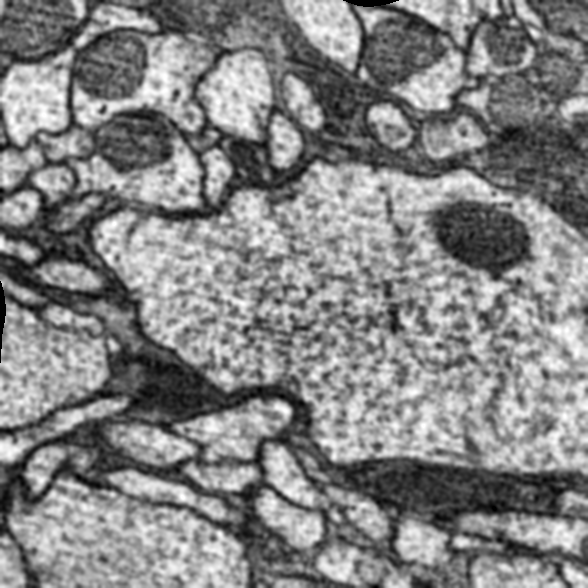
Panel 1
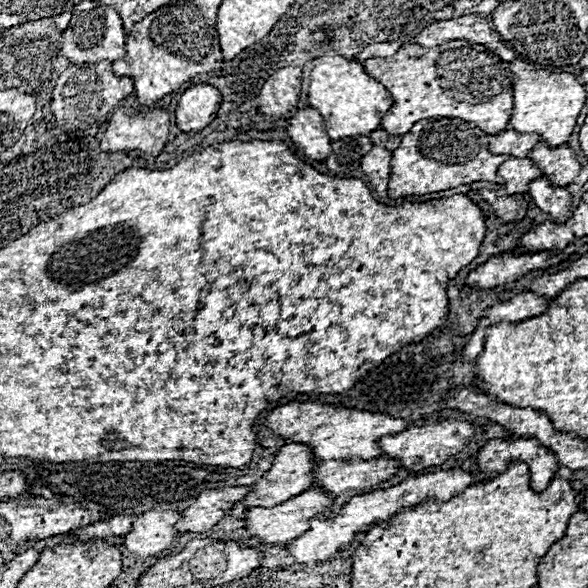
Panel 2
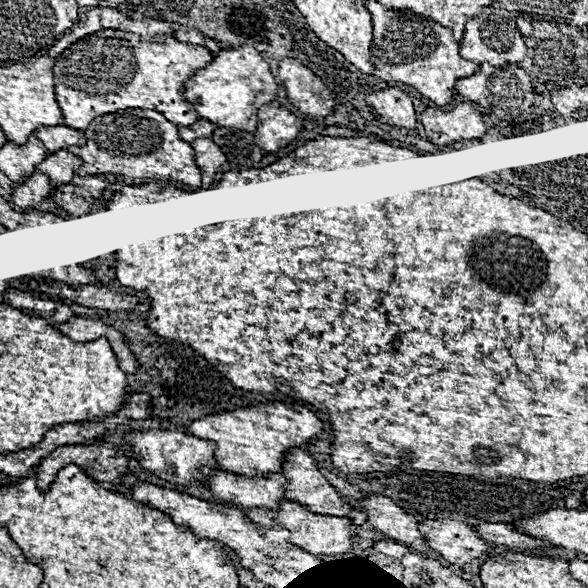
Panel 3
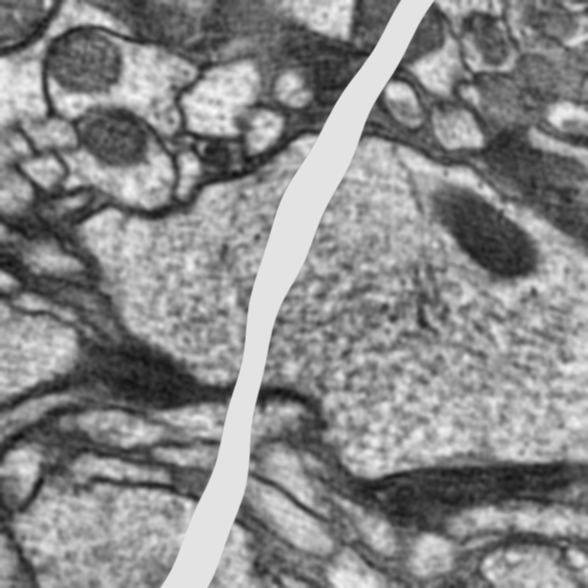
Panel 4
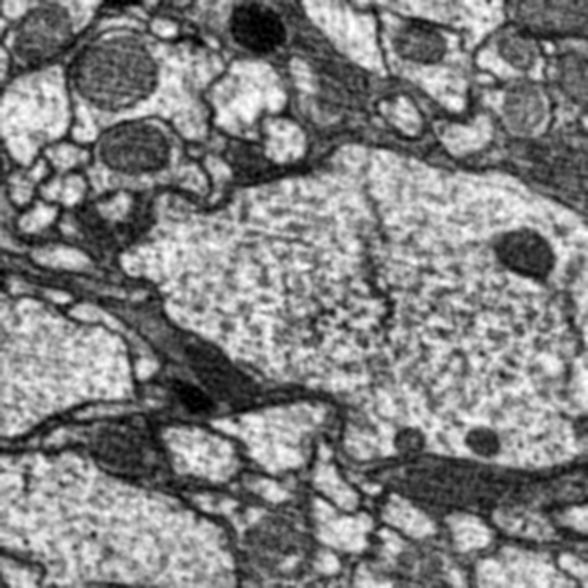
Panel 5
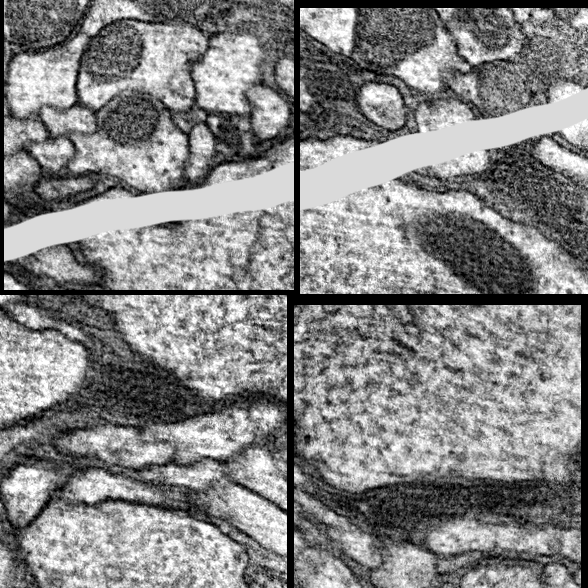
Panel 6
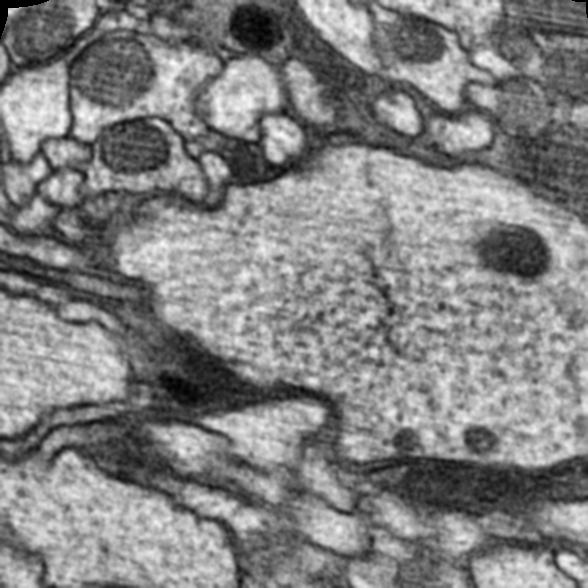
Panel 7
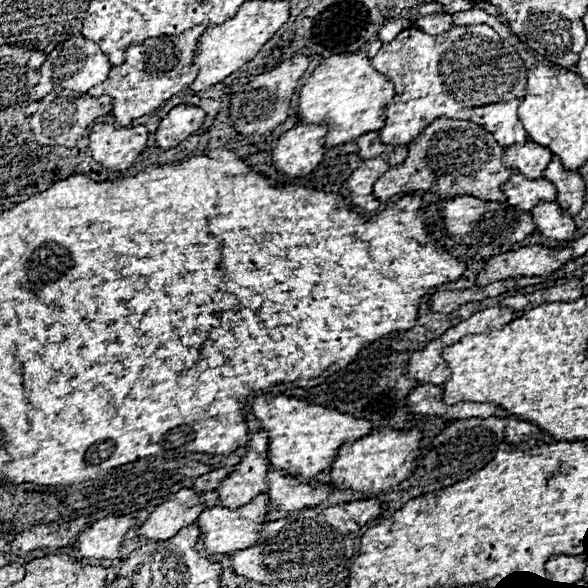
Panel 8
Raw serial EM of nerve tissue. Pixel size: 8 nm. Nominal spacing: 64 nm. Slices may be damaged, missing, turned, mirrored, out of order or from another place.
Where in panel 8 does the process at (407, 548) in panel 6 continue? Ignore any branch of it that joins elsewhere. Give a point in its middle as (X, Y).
(102, 540)

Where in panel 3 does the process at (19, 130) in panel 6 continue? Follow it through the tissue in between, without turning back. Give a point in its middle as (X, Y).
(17, 160)

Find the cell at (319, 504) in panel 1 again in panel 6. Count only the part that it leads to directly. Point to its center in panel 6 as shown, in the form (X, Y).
(253, 469)

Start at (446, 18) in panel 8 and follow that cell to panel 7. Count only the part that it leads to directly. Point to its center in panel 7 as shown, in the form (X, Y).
(163, 27)

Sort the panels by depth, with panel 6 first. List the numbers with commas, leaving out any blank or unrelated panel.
6, 4, 1, 2, 3, 7, 5, 8

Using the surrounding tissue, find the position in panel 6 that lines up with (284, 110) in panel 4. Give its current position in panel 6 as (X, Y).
(289, 97)

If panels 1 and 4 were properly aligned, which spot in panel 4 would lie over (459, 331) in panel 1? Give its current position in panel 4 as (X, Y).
(480, 333)

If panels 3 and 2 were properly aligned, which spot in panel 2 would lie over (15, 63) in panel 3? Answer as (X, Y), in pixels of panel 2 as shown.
(553, 70)

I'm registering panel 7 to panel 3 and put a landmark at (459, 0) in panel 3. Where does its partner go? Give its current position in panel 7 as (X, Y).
(464, 4)

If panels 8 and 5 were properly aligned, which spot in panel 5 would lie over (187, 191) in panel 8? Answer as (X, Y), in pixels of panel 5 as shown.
(394, 182)

